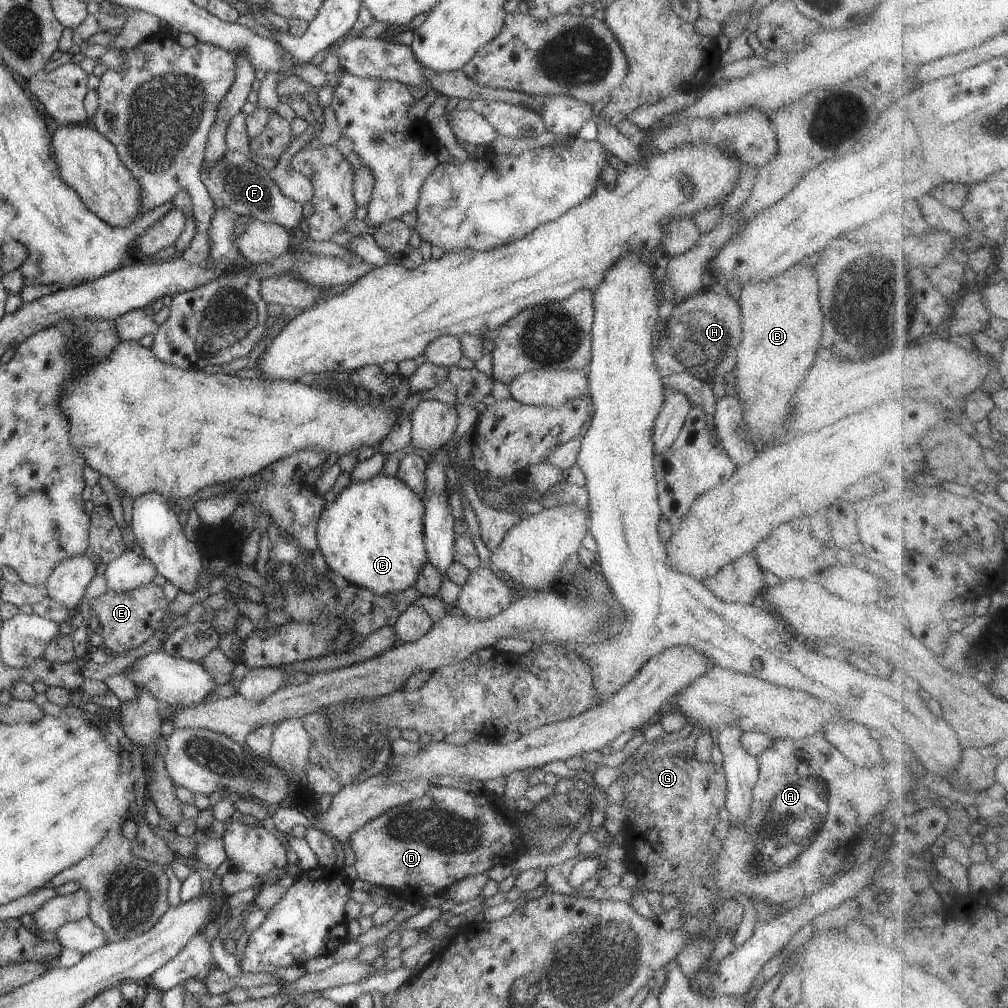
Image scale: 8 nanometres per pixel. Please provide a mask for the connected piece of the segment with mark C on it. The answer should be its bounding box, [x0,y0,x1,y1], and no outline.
[317,473,428,595]

